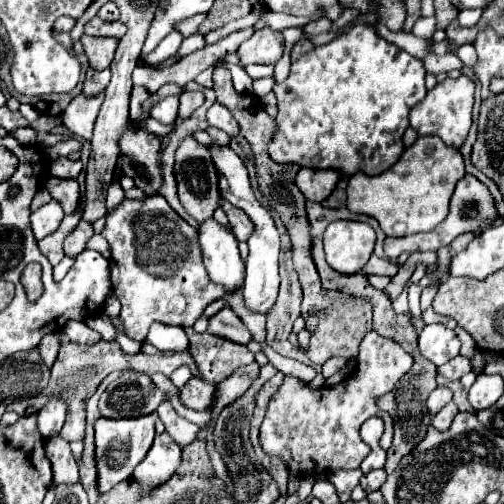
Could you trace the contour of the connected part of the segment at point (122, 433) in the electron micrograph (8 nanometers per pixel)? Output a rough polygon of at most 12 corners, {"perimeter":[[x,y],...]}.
{"perimeter":[[157,414],[95,420],[97,490],[127,480]]}

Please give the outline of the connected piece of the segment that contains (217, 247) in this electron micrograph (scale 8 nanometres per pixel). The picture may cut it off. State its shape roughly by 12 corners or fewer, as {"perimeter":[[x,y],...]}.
{"perimeter":[[199,224],[203,264],[227,292],[243,286],[245,264],[233,232]]}

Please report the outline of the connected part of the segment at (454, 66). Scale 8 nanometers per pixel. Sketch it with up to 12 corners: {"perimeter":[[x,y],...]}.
{"perimeter":[[453,53],[424,58],[427,72],[434,75],[463,68]]}

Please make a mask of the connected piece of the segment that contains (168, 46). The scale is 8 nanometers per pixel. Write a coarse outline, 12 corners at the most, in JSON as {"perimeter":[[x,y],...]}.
{"perimeter":[[173,30],[141,62],[157,64],[179,50],[181,36]]}

